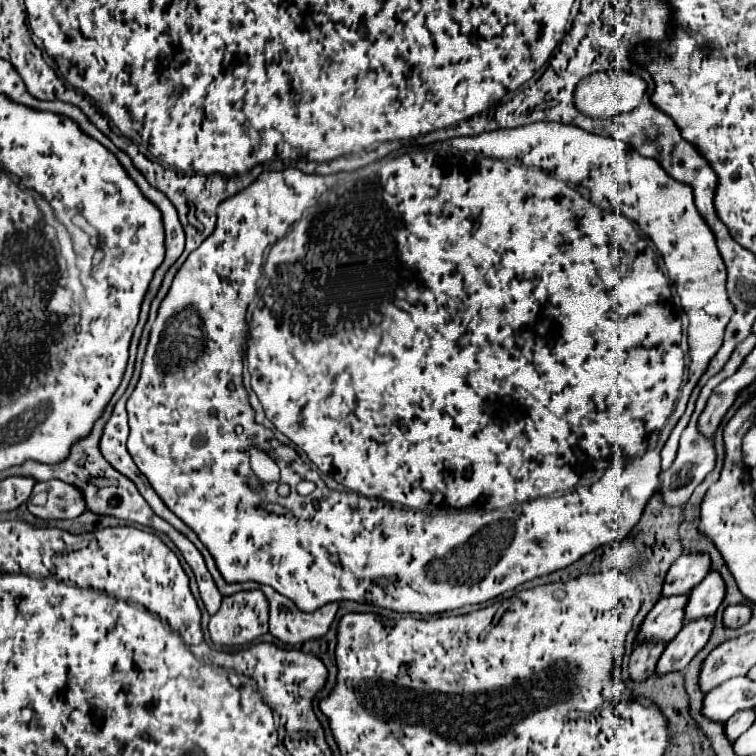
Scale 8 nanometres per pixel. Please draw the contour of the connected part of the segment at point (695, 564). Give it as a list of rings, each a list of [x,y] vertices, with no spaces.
[[[685,551],[669,569],[665,583],[663,583],[663,595],[683,595],[689,593],[693,587],[697,587],[705,575],[711,571],[709,567],[709,555],[691,553]]]

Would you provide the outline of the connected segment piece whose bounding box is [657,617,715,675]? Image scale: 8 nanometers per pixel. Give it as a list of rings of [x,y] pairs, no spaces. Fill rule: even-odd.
[[[705,617],[693,623],[685,623],[683,631],[665,647],[657,663],[657,675],[665,675],[671,671],[685,671],[689,661],[709,641],[713,627],[715,627],[715,617]]]

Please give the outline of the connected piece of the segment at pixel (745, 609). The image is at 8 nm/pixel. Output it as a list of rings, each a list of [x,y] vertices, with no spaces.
[[[735,605],[735,607],[727,607],[723,621],[727,627],[731,629],[739,629],[743,627],[747,621],[751,619],[751,607],[749,605]]]

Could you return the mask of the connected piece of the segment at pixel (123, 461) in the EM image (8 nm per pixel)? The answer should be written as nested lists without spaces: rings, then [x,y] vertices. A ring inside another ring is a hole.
[[[119,401],[115,405],[109,421],[105,423],[101,443],[99,443],[101,455],[105,455],[105,459],[111,463],[111,467],[121,471],[121,475],[129,477],[137,487],[151,487],[147,483],[147,479],[139,473],[139,469],[133,463],[131,455],[127,455],[127,449],[125,449],[127,435],[129,435],[129,427],[127,427],[125,401]]]

